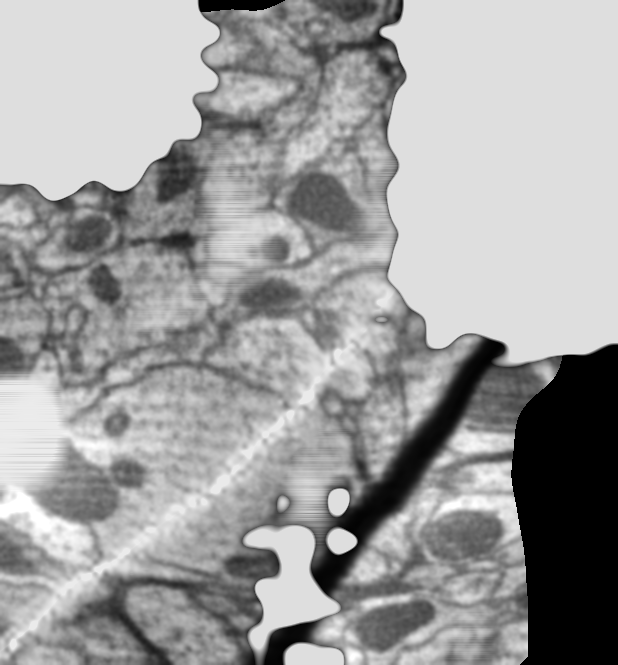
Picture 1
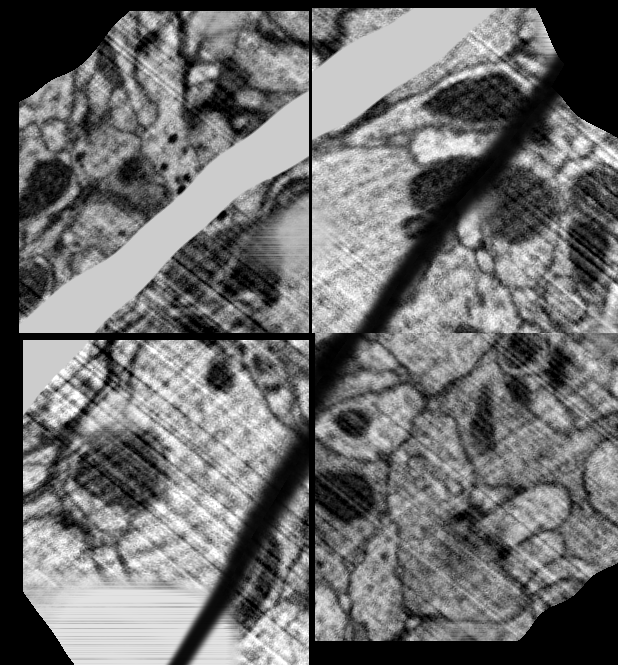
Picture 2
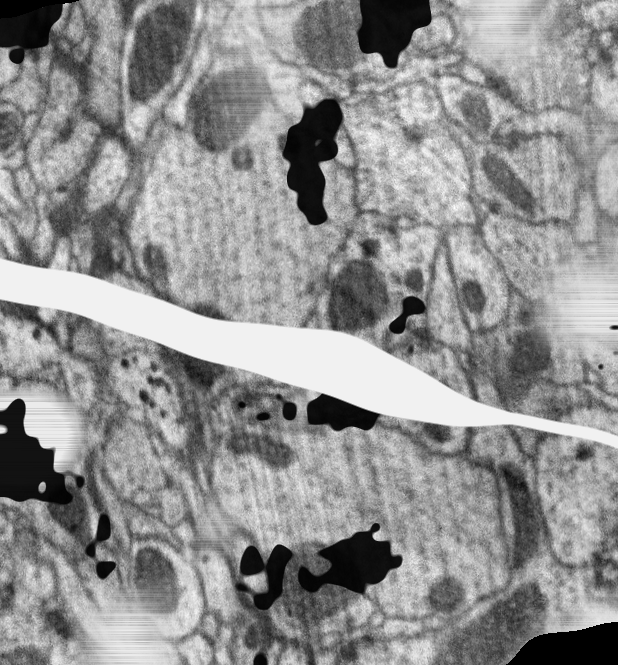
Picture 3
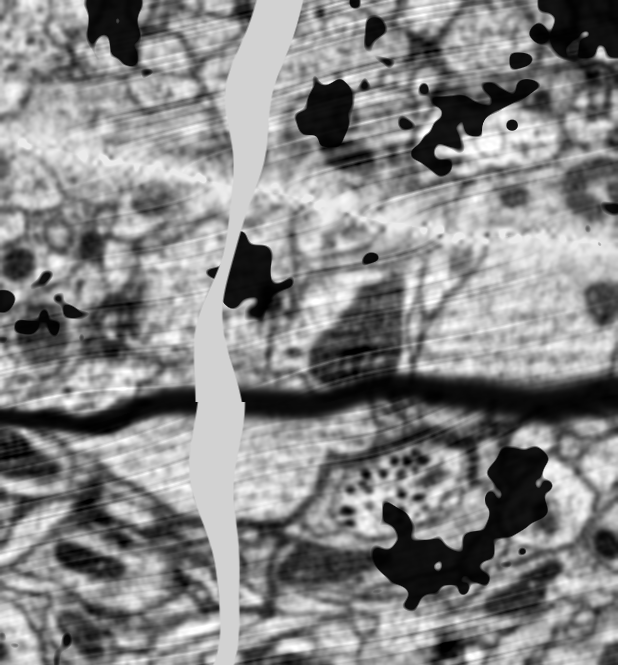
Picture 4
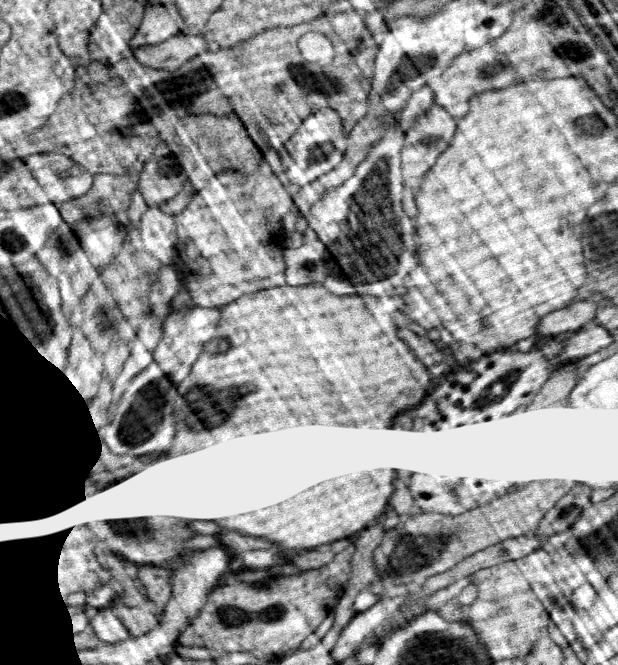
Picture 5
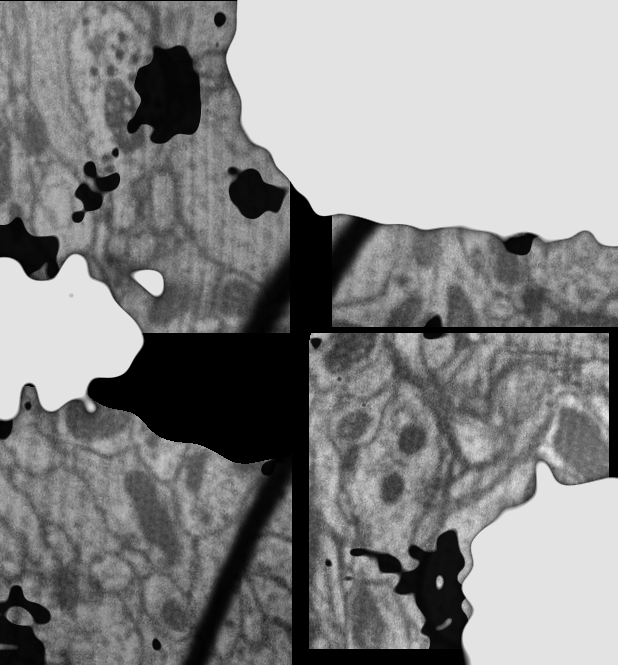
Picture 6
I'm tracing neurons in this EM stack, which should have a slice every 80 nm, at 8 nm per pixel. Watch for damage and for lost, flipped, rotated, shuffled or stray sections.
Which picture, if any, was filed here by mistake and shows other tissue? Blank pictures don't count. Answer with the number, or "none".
none

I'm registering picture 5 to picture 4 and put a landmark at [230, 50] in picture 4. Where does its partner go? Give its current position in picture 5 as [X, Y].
[229, 0]

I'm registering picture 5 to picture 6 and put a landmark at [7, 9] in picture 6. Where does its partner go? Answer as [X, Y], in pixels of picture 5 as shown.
[460, 583]

